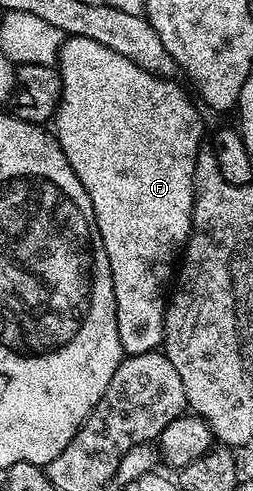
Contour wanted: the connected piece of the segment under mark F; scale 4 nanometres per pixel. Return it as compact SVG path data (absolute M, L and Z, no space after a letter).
M76 35L69 36L63 42L61 51L58 52L56 66L58 76L62 79L62 96L52 120L52 131L57 138L60 149L64 149L64 157L68 157L68 165L72 165L72 173L76 173L76 177L80 177L80 185L84 185L84 193L88 193L88 201L92 201L92 213L96 217L96 225L100 229L100 237L104 241L104 249L108 253L108 265L112 269L112 289L116 293L116 321L120 329L120 345L126 355L157 351L162 347L168 288L176 275L176 260L179 258L180 248L190 238L190 230L192 229L194 174L196 173L198 152L204 147L204 143L202 143L202 115L194 108L195 100L193 98L190 100L174 84L174 81L145 71L136 61L132 61L124 53L110 49L108 45L102 45L100 41L92 41L88 37Z

